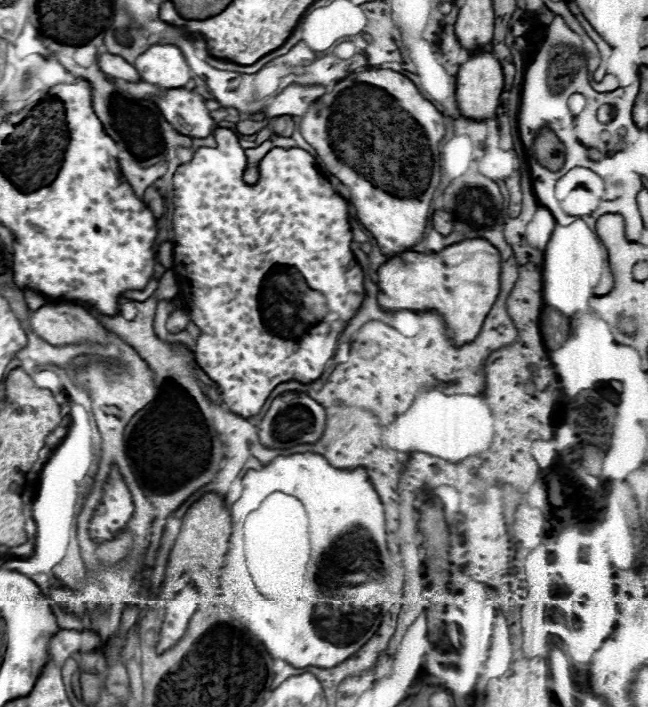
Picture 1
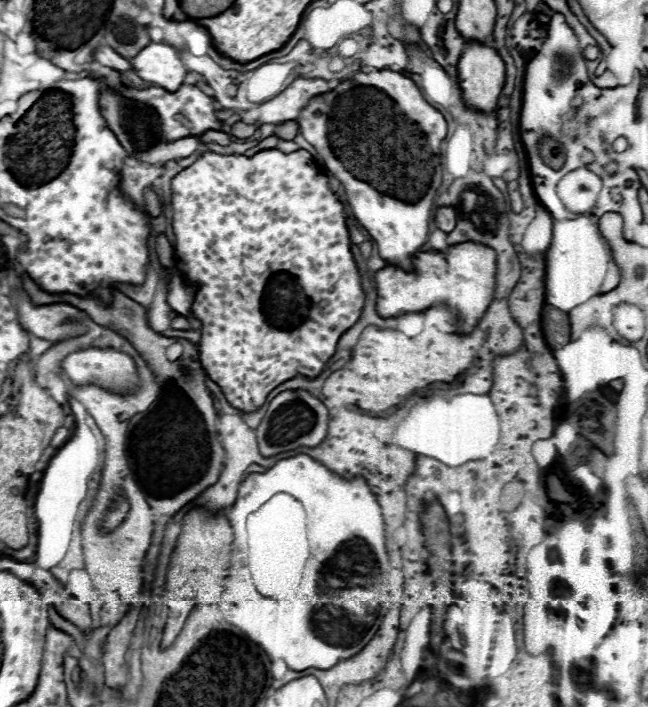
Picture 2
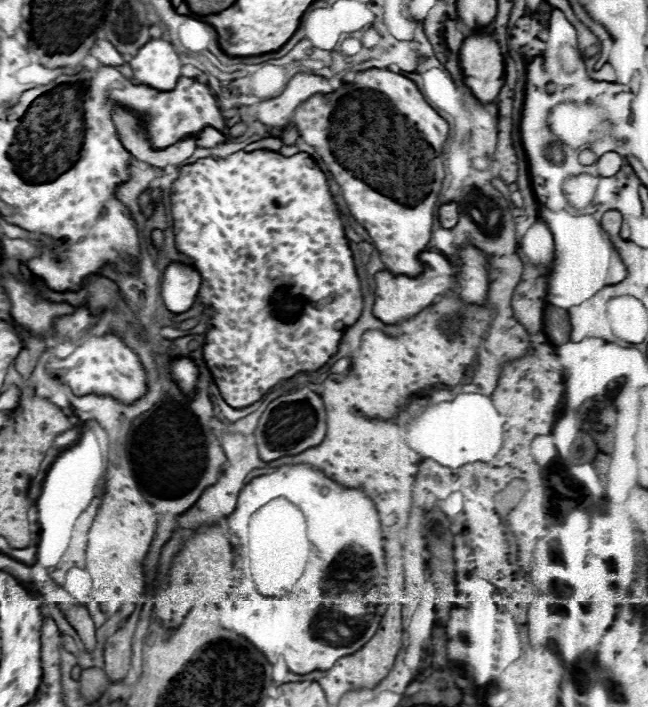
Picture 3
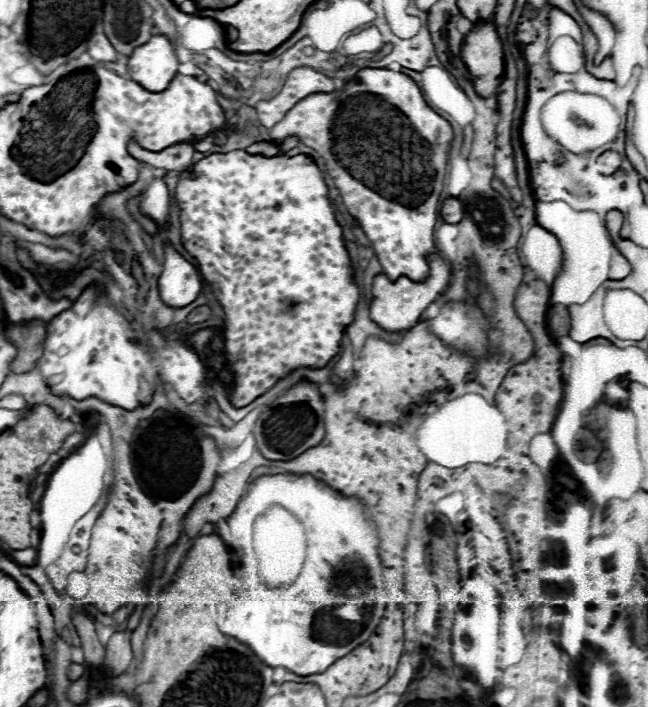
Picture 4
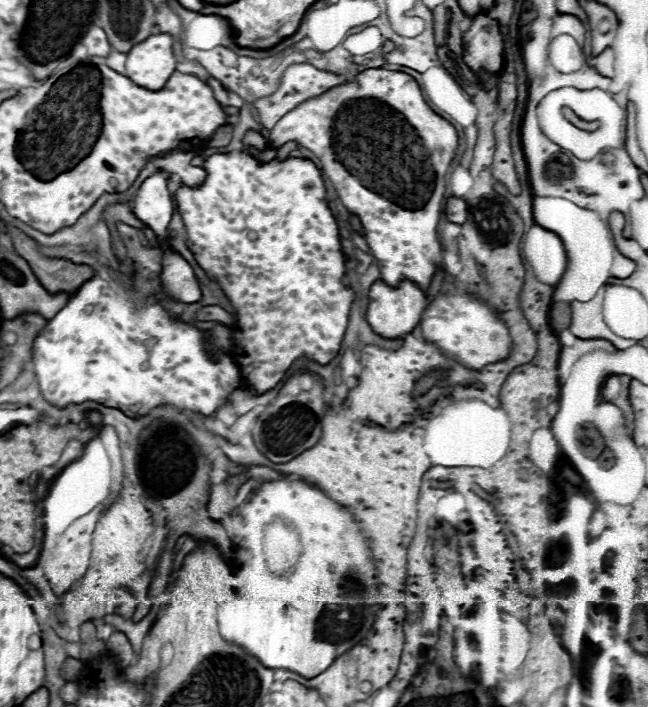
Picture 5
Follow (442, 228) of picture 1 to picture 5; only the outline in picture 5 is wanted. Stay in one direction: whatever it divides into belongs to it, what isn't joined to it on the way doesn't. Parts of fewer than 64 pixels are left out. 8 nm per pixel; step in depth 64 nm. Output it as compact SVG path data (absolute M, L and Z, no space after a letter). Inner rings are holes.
M448 198L444 212L450 222L462 224L468 218L468 204L462 198Z

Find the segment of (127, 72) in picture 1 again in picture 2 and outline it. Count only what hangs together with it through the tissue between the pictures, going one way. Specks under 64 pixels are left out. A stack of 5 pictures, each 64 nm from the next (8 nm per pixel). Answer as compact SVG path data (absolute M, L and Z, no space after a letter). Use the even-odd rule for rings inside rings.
M108 46L98 48L98 50L94 52L94 60L98 60L104 68L112 68L112 70L116 70L116 72L120 72L120 74L132 70L130 62L128 62L126 58L122 58L120 54L116 54L116 52L114 52L112 48L108 48Z

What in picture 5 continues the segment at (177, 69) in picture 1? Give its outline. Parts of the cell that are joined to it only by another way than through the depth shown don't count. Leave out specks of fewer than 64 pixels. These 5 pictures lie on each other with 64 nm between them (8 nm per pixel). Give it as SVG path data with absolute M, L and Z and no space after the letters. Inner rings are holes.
M152 34L128 52L126 76L148 90L162 90L176 70L170 34Z

